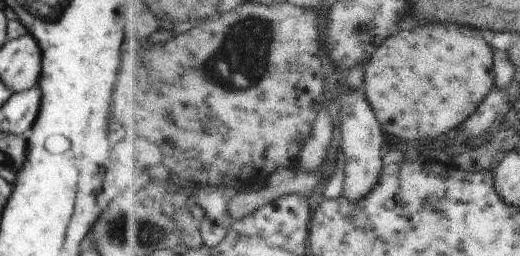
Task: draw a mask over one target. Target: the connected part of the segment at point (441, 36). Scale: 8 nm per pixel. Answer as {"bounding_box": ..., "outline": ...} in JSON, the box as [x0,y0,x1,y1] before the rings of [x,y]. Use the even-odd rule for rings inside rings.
{"bounding_box":[365,24,497,144],"outline":[[[433,24],[389,37],[365,72],[367,97],[384,131],[412,144],[461,126],[497,86],[496,51],[477,28],[465,24]]]}

